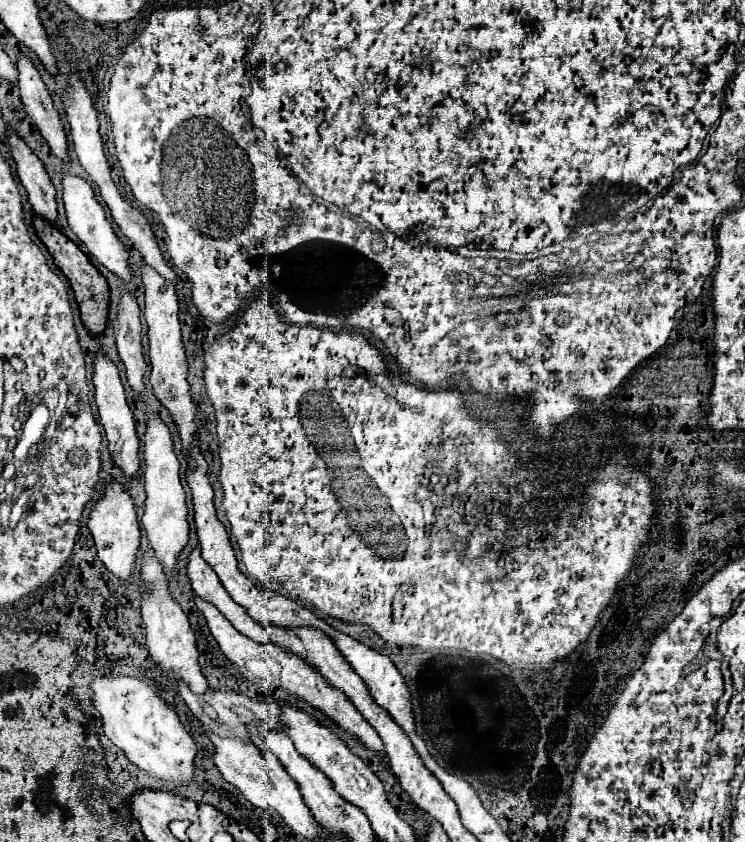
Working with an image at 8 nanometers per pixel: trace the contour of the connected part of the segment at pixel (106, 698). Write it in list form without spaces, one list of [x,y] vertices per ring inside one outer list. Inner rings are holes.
[[[99,676],[91,684],[95,708],[103,718],[105,736],[125,752],[127,760],[153,778],[161,778],[173,786],[185,786],[193,778],[193,758],[197,746],[179,722],[173,708],[159,696],[153,684],[129,676]]]

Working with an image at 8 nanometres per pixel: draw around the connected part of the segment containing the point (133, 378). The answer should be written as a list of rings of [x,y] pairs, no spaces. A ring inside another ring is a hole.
[[[123,294],[119,302],[119,332],[117,332],[117,350],[119,356],[127,368],[125,376],[131,386],[131,390],[141,396],[145,390],[143,374],[147,370],[143,352],[141,352],[141,318],[139,318],[139,306],[137,300],[131,294]]]

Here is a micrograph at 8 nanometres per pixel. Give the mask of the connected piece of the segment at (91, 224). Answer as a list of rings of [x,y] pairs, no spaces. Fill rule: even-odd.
[[[67,174],[63,178],[63,204],[65,204],[65,212],[67,212],[67,220],[69,220],[69,226],[71,230],[77,234],[77,238],[87,246],[89,254],[95,256],[109,272],[113,272],[115,276],[119,276],[125,284],[133,282],[135,276],[133,276],[133,270],[129,268],[129,248],[125,248],[125,244],[117,238],[117,234],[113,232],[111,224],[107,222],[105,218],[105,210],[103,206],[99,204],[99,200],[95,198],[95,192],[93,188],[79,176],[73,176],[73,174]]]

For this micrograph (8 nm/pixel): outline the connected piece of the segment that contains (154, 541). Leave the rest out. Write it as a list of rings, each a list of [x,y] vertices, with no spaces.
[[[147,412],[147,434],[145,434],[145,514],[143,514],[143,528],[147,532],[149,546],[155,552],[155,558],[161,562],[163,572],[167,576],[175,574],[175,564],[179,558],[179,552],[189,542],[189,524],[187,524],[187,506],[185,506],[185,490],[179,480],[179,462],[173,452],[171,432],[161,422],[161,418],[153,412]]]

